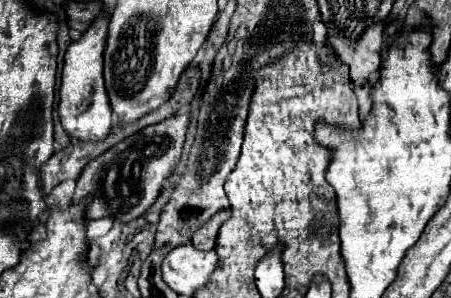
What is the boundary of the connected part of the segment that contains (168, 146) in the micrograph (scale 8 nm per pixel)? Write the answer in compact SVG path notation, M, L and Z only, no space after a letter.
M188 114L172 116L160 124L144 128L134 136L128 136L126 140L114 144L108 152L104 152L104 156L90 160L76 182L76 192L72 198L74 202L80 202L88 194L94 196L92 204L86 210L86 218L96 220L108 216L124 222L144 214L154 204L164 180L172 174L174 166L180 160L188 122Z

